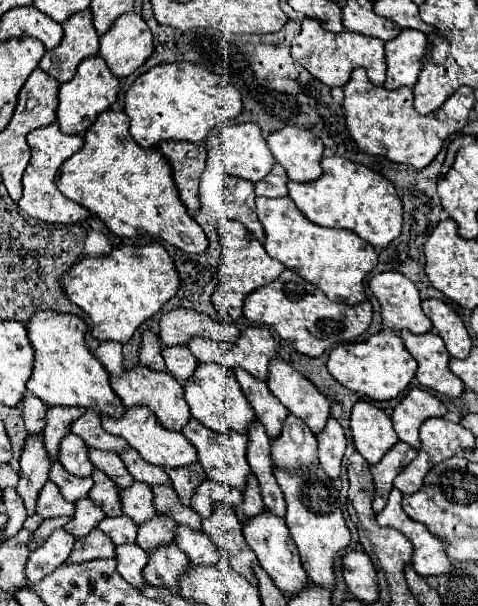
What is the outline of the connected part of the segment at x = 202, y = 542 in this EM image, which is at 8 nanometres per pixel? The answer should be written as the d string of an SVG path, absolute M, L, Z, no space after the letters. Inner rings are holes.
M178 527L176 545L188 555L190 563L194 563L194 565L208 567L208 565L218 565L218 561L220 561L220 553L218 553L216 545L202 531Z

